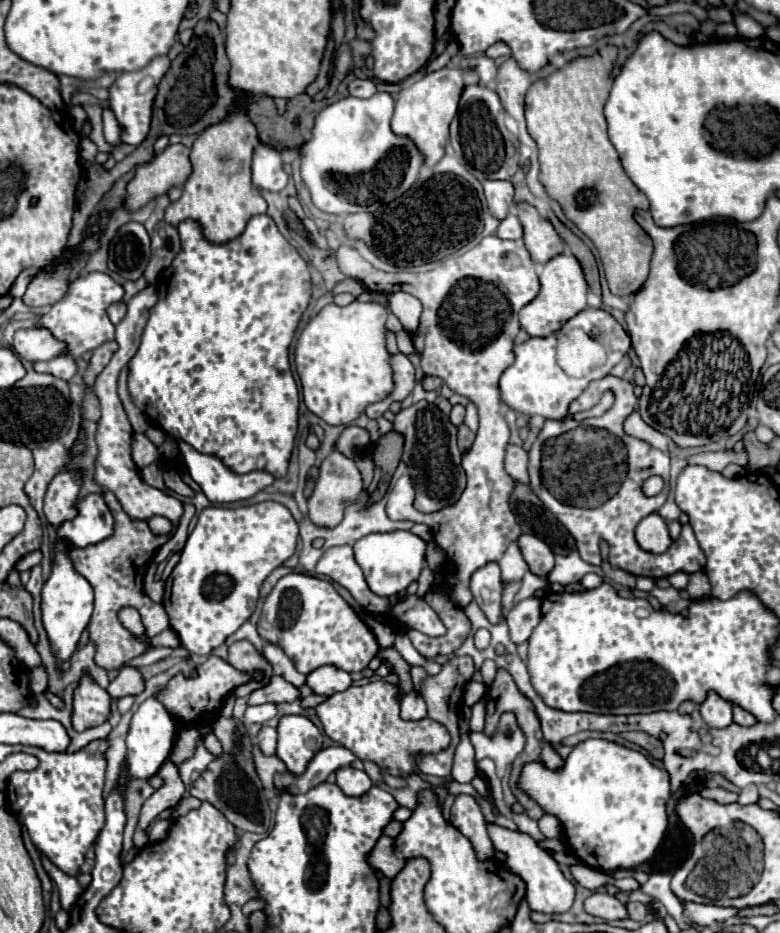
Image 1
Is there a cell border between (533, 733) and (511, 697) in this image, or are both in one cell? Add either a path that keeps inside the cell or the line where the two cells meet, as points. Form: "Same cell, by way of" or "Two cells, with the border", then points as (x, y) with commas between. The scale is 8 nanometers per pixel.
Same cell, by way of (528, 715)

